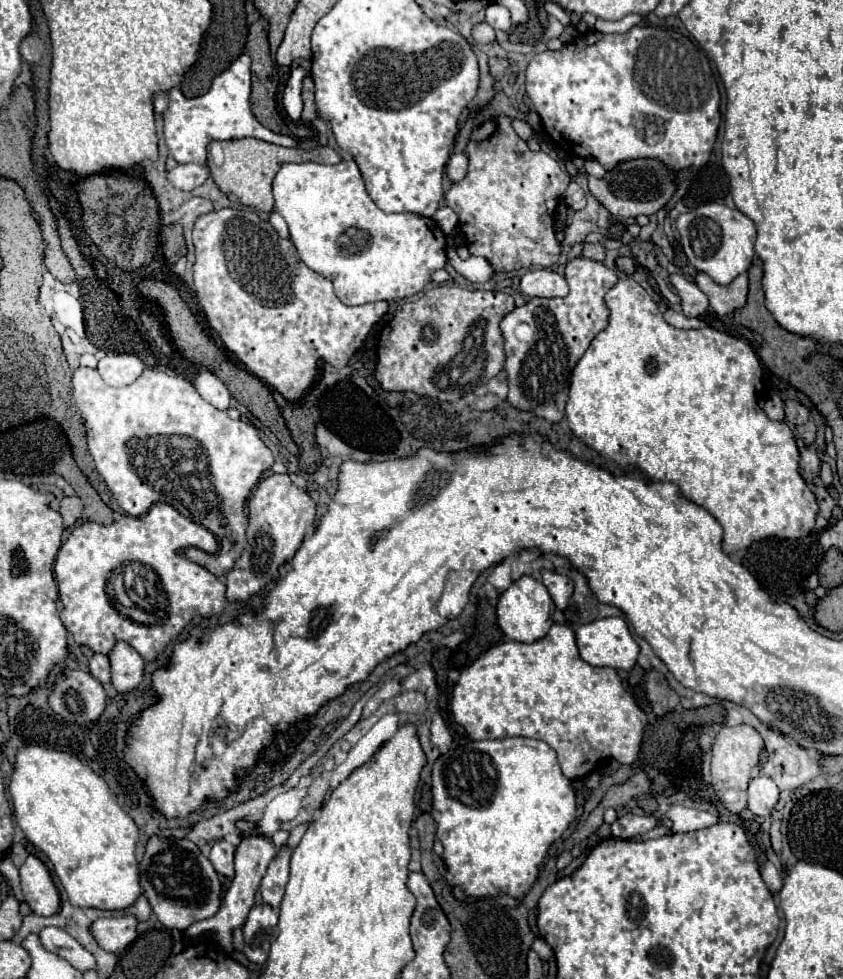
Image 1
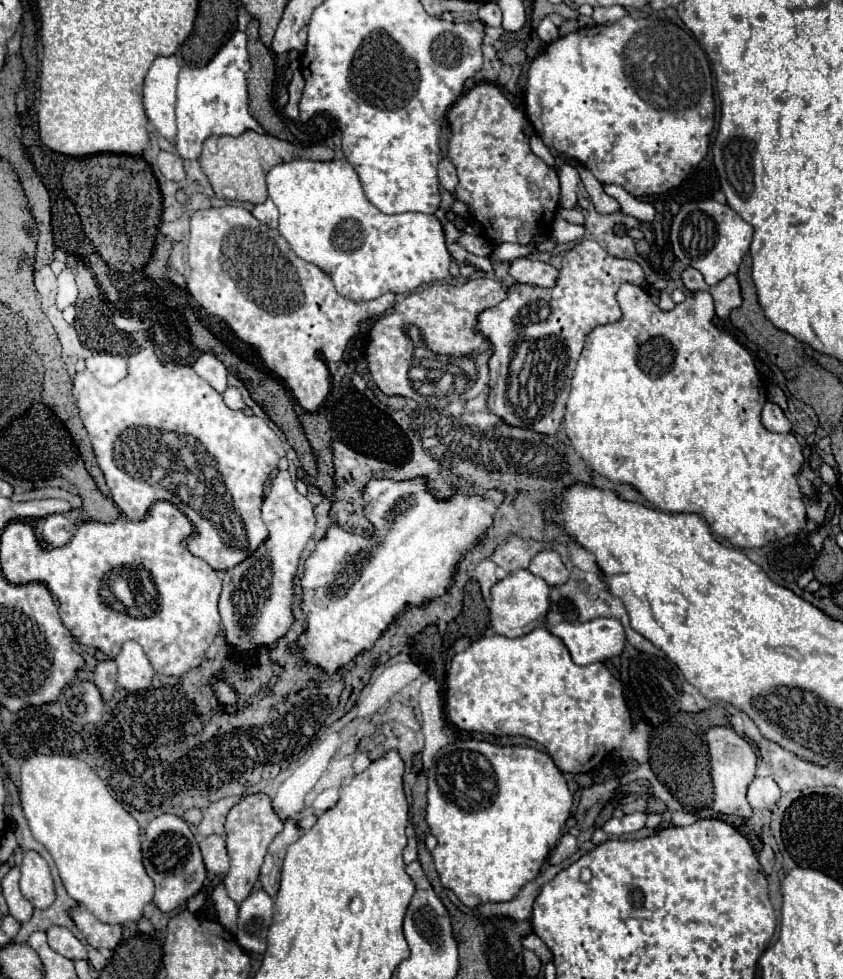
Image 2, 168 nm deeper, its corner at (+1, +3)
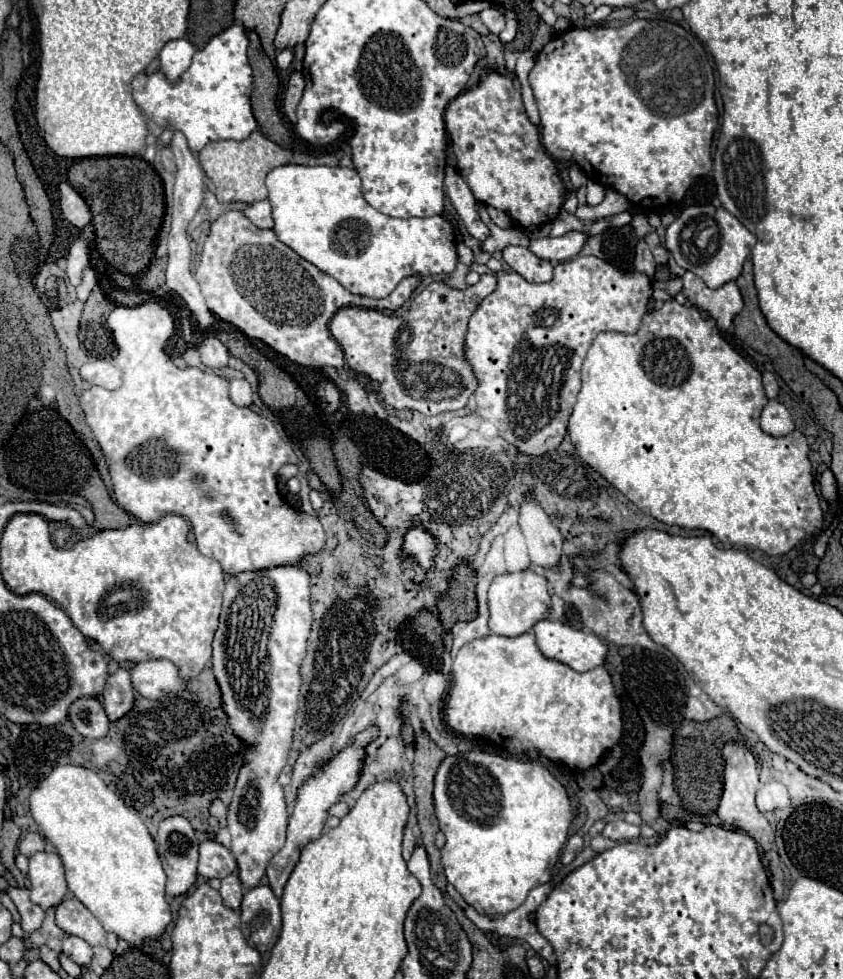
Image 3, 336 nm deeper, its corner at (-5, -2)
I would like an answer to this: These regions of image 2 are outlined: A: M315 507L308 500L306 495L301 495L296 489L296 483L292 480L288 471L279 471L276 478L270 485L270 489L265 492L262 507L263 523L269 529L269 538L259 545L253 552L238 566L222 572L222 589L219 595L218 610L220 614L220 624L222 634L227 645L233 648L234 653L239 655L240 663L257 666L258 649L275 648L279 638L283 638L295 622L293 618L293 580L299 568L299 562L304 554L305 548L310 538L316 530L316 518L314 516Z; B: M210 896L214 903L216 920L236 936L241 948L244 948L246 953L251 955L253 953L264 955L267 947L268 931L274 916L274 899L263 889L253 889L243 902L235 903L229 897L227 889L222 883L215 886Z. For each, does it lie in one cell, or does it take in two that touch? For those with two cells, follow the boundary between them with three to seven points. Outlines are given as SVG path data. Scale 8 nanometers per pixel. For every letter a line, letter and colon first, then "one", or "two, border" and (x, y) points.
A: one
B: two, border (238, 903), (236, 919), (235, 934)

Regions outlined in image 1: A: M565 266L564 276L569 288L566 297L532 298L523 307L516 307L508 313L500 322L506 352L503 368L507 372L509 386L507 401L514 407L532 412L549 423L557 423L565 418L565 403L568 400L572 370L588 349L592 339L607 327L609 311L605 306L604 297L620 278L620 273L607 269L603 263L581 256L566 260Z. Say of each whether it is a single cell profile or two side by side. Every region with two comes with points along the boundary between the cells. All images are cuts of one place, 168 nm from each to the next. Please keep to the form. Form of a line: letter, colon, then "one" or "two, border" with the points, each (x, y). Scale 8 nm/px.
A: one

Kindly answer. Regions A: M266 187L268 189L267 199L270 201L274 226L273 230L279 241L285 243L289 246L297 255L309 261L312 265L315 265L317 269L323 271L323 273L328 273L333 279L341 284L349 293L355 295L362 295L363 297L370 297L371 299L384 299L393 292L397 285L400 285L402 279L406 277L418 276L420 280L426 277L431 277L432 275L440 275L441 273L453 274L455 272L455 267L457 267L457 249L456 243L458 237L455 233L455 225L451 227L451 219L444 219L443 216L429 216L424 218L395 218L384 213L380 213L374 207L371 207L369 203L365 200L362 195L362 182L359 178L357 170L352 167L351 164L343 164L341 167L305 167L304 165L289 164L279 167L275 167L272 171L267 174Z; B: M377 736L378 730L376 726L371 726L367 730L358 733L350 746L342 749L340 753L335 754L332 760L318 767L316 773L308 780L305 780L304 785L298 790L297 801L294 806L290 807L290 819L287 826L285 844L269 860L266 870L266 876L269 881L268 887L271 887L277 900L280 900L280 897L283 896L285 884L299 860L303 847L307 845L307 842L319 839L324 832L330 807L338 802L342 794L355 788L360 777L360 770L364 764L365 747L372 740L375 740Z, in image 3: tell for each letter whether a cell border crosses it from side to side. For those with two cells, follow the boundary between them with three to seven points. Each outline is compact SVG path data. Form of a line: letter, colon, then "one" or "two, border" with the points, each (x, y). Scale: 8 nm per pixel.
A: one
B: one

